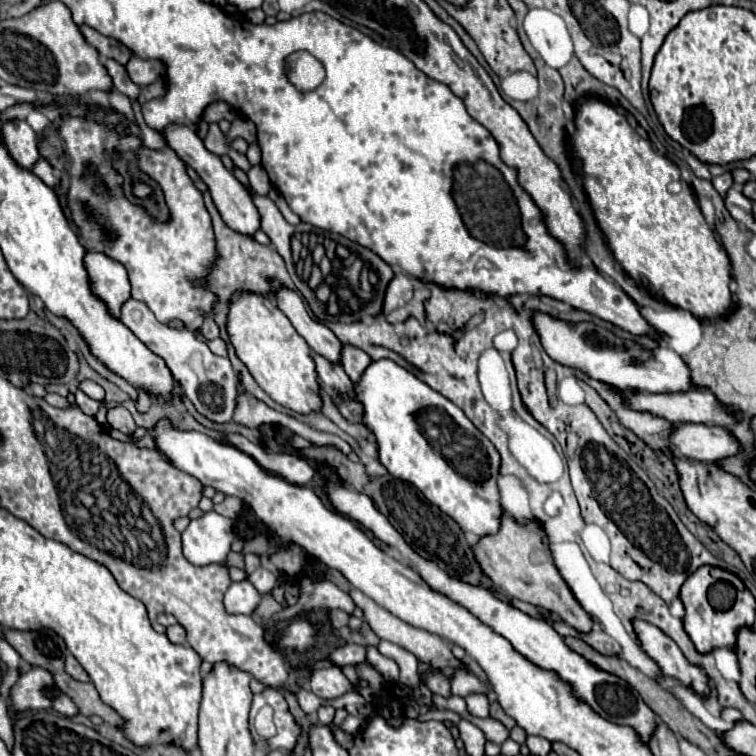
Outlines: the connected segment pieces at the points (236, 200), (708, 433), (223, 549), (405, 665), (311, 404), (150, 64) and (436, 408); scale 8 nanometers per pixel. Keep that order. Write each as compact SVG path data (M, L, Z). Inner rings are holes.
M173 124L173 126L167 126L167 130L165 130L165 140L167 140L167 144L179 154L179 158L181 158L183 162L187 162L191 168L197 170L197 174L199 174L199 176L203 178L203 182L209 186L209 192L211 192L211 196L213 196L213 202L215 202L221 218L225 220L225 224L227 224L231 230L235 230L235 232L239 232L239 234L243 234L243 236L253 236L253 234L259 230L259 226L261 226L259 212L257 212L251 196L249 196L247 190L243 188L243 184L233 176L233 172L229 172L229 170L223 166L223 162L219 160L219 156L211 154L211 152L203 146L203 140L197 138L195 130L193 130L193 128L187 128L187 126L175 126L175 124Z
M681 424L669 434L671 446L683 458L715 462L741 452L737 440L721 426L707 424Z
M217 512L191 520L183 532L183 554L195 566L219 564L227 558L235 538L235 522Z
M385 640L379 644L379 652L383 656L387 656L387 658L391 658L391 660L397 662L397 666L401 668L401 678L405 678L405 680L401 680L401 684L405 684L409 688L413 688L413 686L419 684L417 658L411 652L407 652L405 648L401 648L401 646L393 644L393 642L385 642Z
M235 294L227 320L227 332L237 356L245 362L257 384L277 404L297 414L321 412L321 386L317 380L311 348L293 330L289 318L269 298L261 298L257 294Z
M133 56L127 64L127 70L129 70L129 76L131 80L137 84L137 86L149 86L153 84L155 80L161 80L165 78L165 66L163 62L159 60L145 60L145 58L139 58L139 56Z
M393 360L371 362L359 384L355 384L355 398L365 406L363 424L369 426L377 436L379 462L395 478L417 486L417 490L421 490L425 498L429 498L429 502L449 514L461 526L461 530L473 532L479 538L497 534L501 526L501 516L505 514L497 486L501 456L497 454L489 438L473 426L463 410L459 410L451 400L429 388L415 374L401 368Z

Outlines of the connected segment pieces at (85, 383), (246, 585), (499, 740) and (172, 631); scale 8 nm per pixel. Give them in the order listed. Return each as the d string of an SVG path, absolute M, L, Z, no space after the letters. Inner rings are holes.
M81 380L79 382L79 390L83 390L89 398L95 398L95 400L105 400L105 390L95 384L93 380Z
M241 580L229 586L223 598L223 606L229 614L251 614L257 608L259 598L261 594L255 590L255 586L249 580Z
M483 718L483 720L479 720L479 728L487 736L487 740L491 740L495 744L503 744L509 738L509 730L499 720L495 720L495 718Z
M181 624L169 626L169 628L167 628L167 636L169 636L169 640L171 640L173 644L185 644L185 642L187 642L187 640L185 640L185 628L183 628Z

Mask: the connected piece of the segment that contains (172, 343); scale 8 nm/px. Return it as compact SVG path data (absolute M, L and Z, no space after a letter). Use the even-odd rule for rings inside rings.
M125 300L121 306L121 322L157 356L161 356L169 370L173 372L175 380L181 384L185 396L195 404L195 408L215 420L215 422L231 422L233 408L235 408L235 396L237 396L237 380L235 370L229 362L229 358L215 356L205 342L201 342L193 332L189 330L175 330L165 324L161 324L155 314L139 300Z

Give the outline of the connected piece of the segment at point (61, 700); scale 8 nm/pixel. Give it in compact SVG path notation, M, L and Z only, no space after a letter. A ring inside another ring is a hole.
M55 694L55 702L53 702L53 710L65 714L65 716L71 716L71 714L77 714L77 706L65 696L65 694Z

